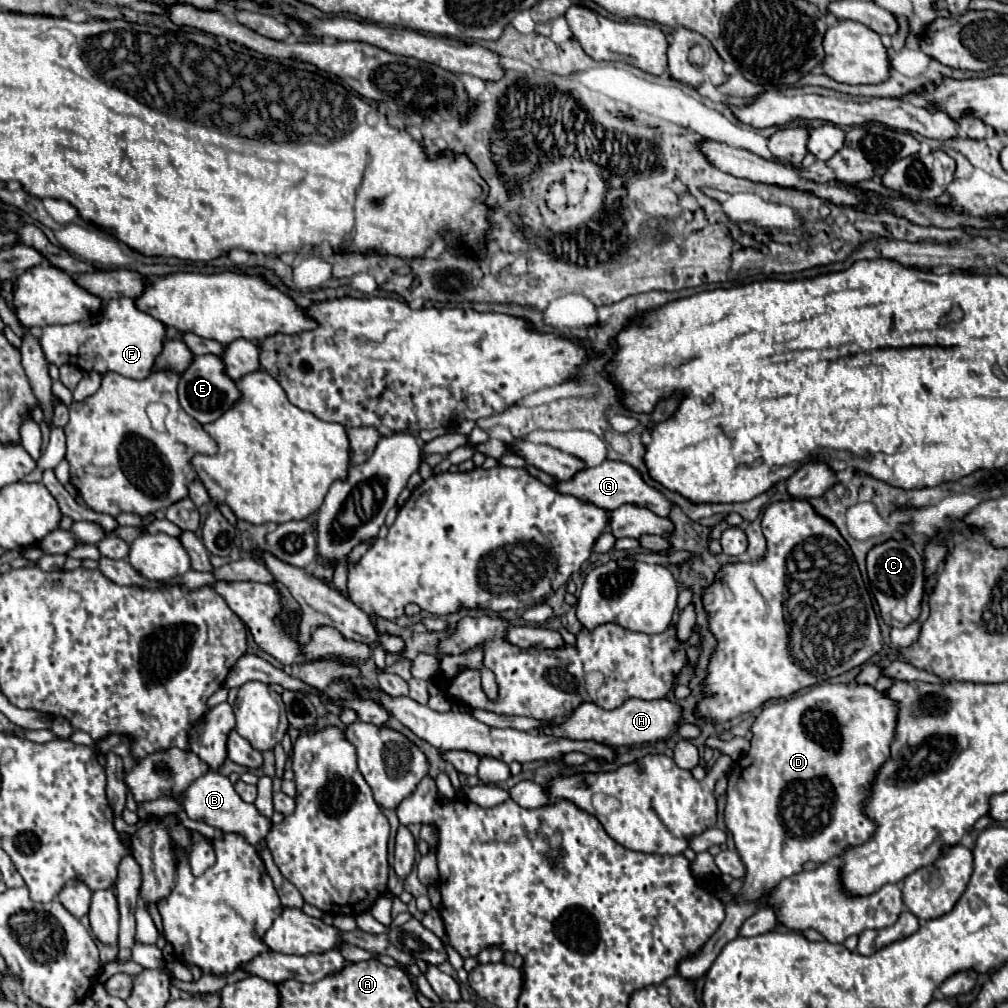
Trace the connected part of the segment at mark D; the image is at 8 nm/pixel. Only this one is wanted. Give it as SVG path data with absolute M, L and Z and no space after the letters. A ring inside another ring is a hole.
M856 681L834 683L820 693L816 685L804 695L762 707L760 715L752 723L750 751L734 763L738 769L730 771L724 811L726 827L732 833L748 875L742 889L725 906L726 919L720 929L712 935L712 939L708 939L698 955L680 963L680 975L686 979L702 977L722 947L738 937L742 923L766 903L766 897L778 887L782 879L800 873L804 863L828 863L830 859L838 859L848 849L866 843L876 833L876 821L866 815L866 805L870 801L878 769L890 757L898 709L898 703L892 701L886 691L878 691L874 685Z

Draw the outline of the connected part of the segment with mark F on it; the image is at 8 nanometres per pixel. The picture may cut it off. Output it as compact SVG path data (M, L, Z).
M120 297L120 299L110 299L106 301L106 313L102 313L92 319L92 321L82 321L82 323L70 323L70 325L46 325L42 327L42 351L48 363L62 367L66 363L82 369L82 371L96 371L100 375L106 375L110 371L120 373L130 379L148 379L154 373L154 363L158 355L162 353L166 343L166 327L158 319L152 319L148 313L140 311L130 297Z

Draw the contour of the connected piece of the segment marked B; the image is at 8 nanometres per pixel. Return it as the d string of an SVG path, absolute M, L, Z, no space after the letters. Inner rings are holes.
M206 771L200 779L196 779L184 791L184 811L190 819L212 825L224 833L230 833L230 831L240 833L252 845L258 845L260 841L264 841L272 829L272 821L268 817L264 817L262 813L258 813L258 809L254 805L244 803L240 799L240 795L236 793L234 785L230 783L230 779L216 773L216 771Z

